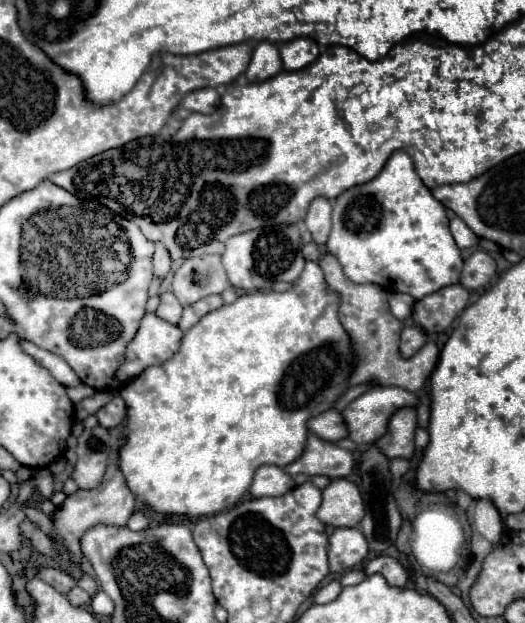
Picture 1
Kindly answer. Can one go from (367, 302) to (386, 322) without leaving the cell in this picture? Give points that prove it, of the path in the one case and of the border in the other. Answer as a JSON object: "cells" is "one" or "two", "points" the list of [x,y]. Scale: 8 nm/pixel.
{"cells":"one","points":[[382,319]]}

